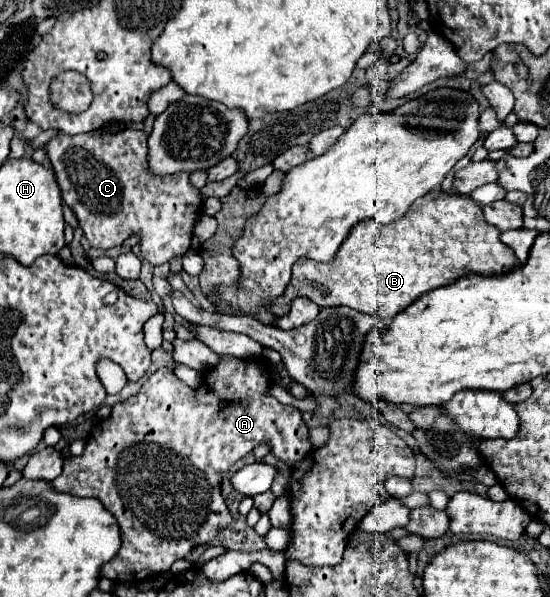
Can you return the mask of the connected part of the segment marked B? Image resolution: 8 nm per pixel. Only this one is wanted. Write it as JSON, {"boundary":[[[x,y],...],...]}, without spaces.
{"boundary":[[[429,193],[425,199],[417,199],[413,207],[407,211],[405,217],[401,217],[395,223],[389,225],[377,225],[373,219],[361,221],[359,227],[355,227],[349,233],[349,239],[341,245],[341,251],[337,253],[337,259],[333,263],[317,263],[313,259],[299,259],[293,265],[293,277],[289,287],[281,297],[277,297],[271,303],[271,311],[275,315],[285,315],[289,311],[293,297],[307,297],[319,307],[351,307],[361,313],[369,313],[375,319],[391,319],[397,313],[401,313],[405,307],[409,307],[415,299],[419,299],[423,293],[445,287],[455,283],[459,277],[477,273],[477,275],[501,275],[505,271],[511,271],[519,267],[517,257],[513,251],[499,241],[497,227],[489,225],[483,217],[481,207],[473,203],[469,197],[459,197],[451,193]]]}

